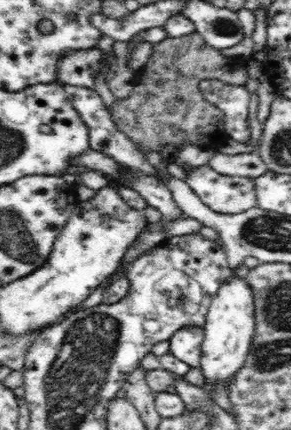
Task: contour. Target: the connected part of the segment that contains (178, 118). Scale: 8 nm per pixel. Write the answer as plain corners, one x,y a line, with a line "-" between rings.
196,32
181,36
178,38
170,38
166,37
164,40
155,43
153,46
153,52
151,57
148,59
148,62
139,70
134,72
133,76
133,84
134,88
132,88
132,94
128,96
128,98
124,98
124,100
119,100
118,102
114,102
114,106
109,108
110,117
112,117
112,121
114,121
114,125
118,128
118,131
121,131
128,137
128,139
132,140
135,146
142,151
154,151
159,152
163,146
167,143
171,143
180,150
182,144
192,142
194,146
202,146
206,147
209,150
217,152
220,146
226,146
226,140
228,139
228,135
226,133
226,126
223,126
223,123
226,121
224,112
218,109
214,104
207,102
202,95
202,90
199,90
199,86
201,81
207,80
217,80
225,82
228,85
233,86
245,86
246,82
248,82
248,72
246,71
246,64
249,58
247,57
230,57
230,54
222,54
222,49
212,49
211,46
207,45
207,42
203,40
203,38

